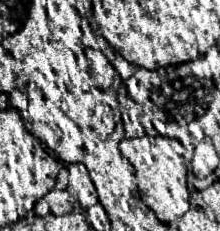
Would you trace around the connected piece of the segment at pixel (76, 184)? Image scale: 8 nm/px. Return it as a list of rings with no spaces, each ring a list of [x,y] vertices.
[[[73,163],[67,167],[69,173],[69,183],[67,183],[67,191],[69,195],[83,207],[91,207],[93,203],[97,203],[97,195],[95,195],[95,187],[93,181],[89,177],[89,171],[83,163]]]

